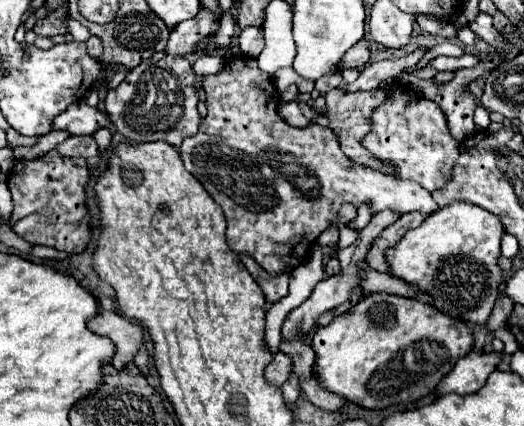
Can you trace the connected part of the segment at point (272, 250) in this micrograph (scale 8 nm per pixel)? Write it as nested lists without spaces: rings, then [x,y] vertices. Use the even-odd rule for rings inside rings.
[[[230,58],[218,74],[204,76],[202,84],[206,92],[208,116],[202,120],[198,134],[184,140],[180,146],[180,158],[184,168],[194,174],[194,178],[222,208],[226,216],[228,246],[238,254],[250,254],[272,276],[280,276],[284,270],[294,270],[308,258],[320,232],[326,230],[330,222],[338,220],[338,210],[344,202],[354,206],[372,202],[372,212],[390,208],[400,214],[422,212],[424,216],[430,216],[438,210],[432,194],[418,182],[356,166],[348,160],[338,144],[338,136],[330,128],[310,124],[300,130],[282,120],[278,114],[278,90],[272,78],[258,68],[254,58]]]

